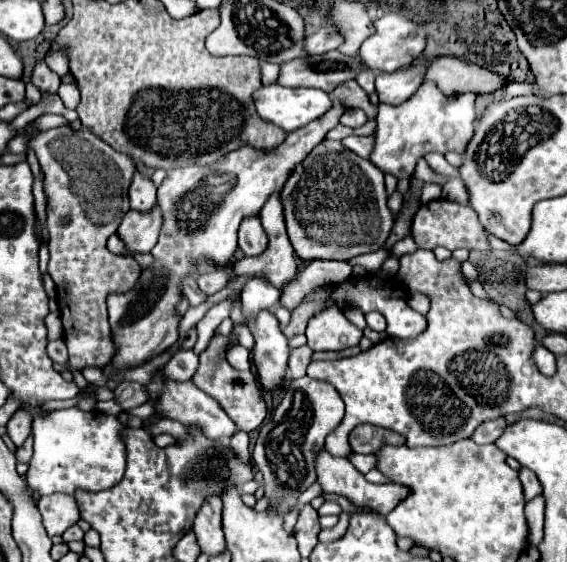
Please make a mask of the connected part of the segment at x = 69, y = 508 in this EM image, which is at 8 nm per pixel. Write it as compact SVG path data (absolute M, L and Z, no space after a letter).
M51 494L39 500L39 512L43 516L43 526L47 534L53 538L63 534L69 526L77 524L79 510L73 496L67 494Z

